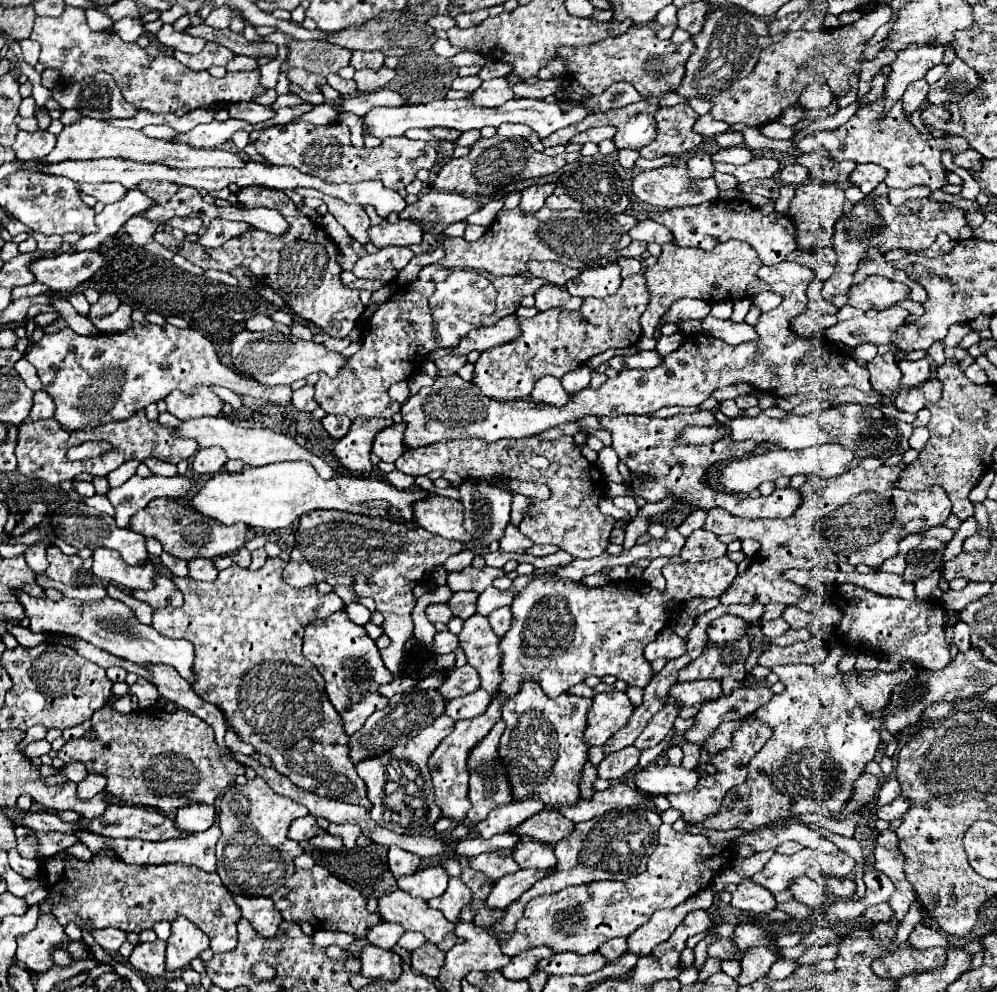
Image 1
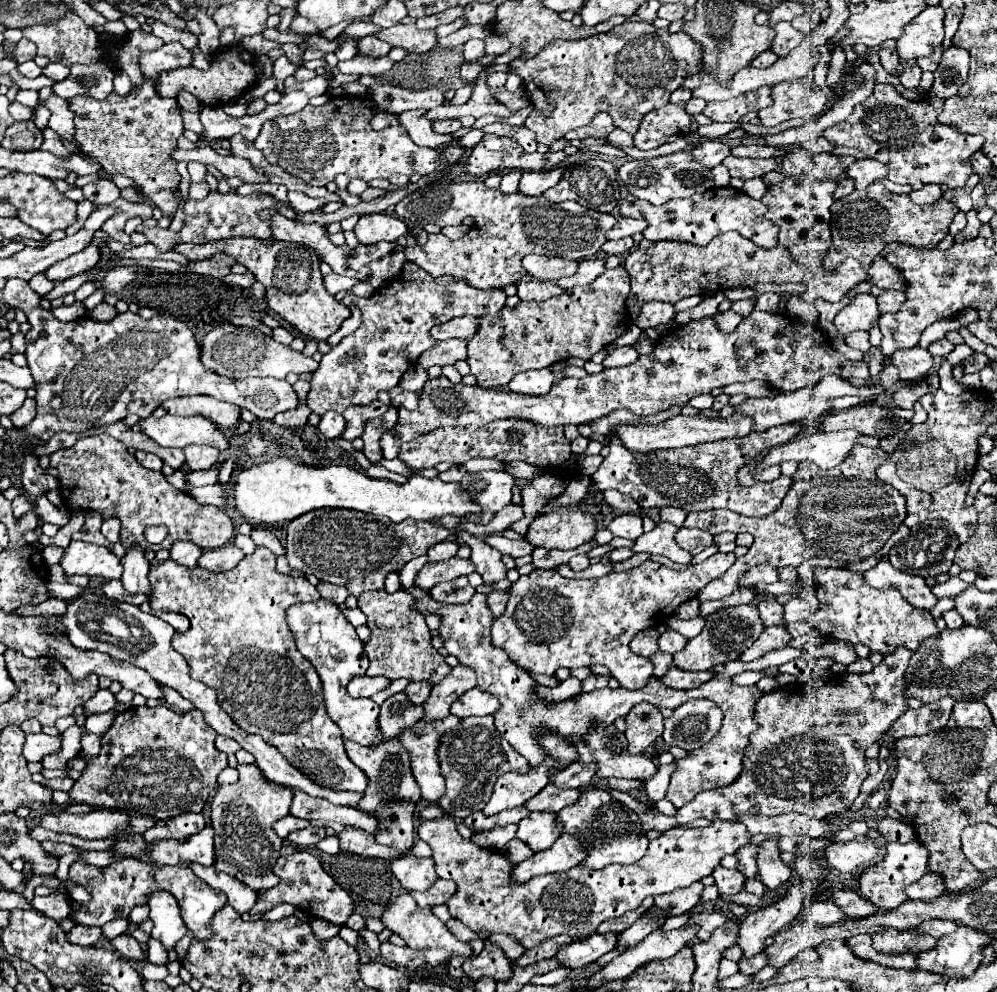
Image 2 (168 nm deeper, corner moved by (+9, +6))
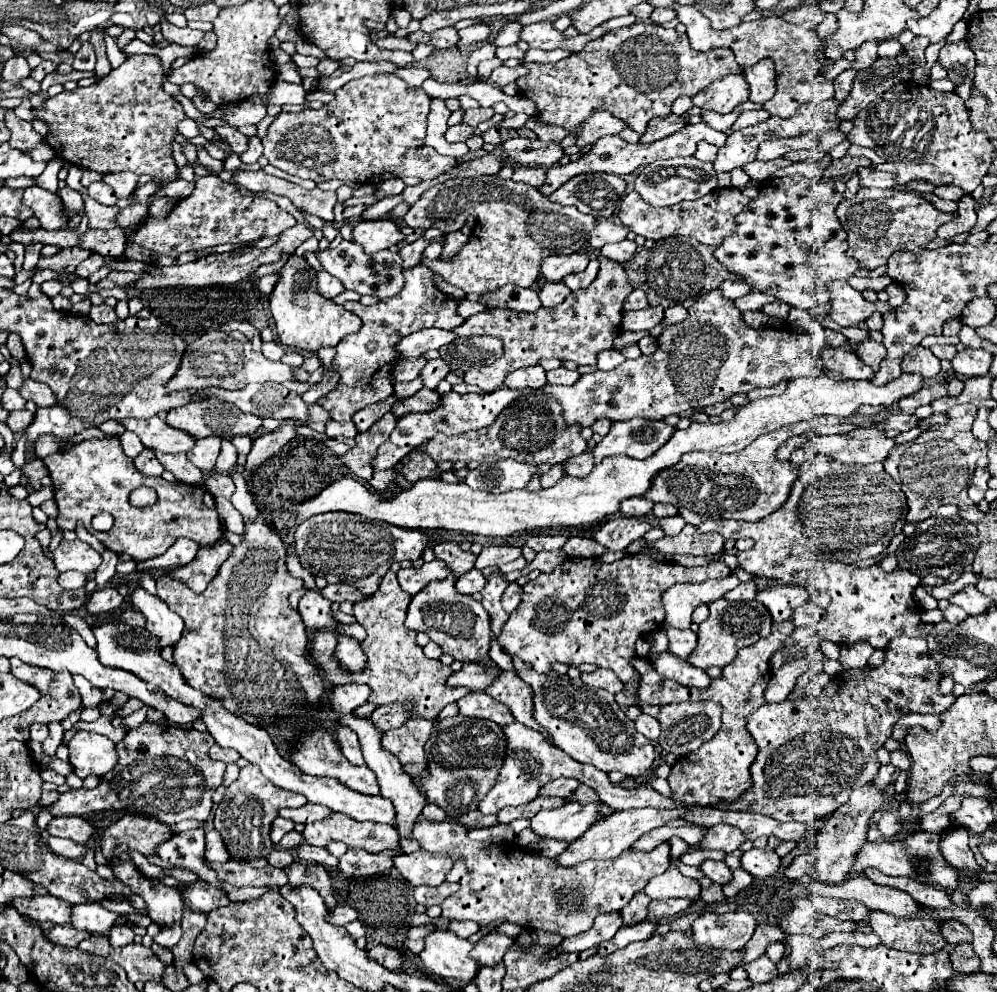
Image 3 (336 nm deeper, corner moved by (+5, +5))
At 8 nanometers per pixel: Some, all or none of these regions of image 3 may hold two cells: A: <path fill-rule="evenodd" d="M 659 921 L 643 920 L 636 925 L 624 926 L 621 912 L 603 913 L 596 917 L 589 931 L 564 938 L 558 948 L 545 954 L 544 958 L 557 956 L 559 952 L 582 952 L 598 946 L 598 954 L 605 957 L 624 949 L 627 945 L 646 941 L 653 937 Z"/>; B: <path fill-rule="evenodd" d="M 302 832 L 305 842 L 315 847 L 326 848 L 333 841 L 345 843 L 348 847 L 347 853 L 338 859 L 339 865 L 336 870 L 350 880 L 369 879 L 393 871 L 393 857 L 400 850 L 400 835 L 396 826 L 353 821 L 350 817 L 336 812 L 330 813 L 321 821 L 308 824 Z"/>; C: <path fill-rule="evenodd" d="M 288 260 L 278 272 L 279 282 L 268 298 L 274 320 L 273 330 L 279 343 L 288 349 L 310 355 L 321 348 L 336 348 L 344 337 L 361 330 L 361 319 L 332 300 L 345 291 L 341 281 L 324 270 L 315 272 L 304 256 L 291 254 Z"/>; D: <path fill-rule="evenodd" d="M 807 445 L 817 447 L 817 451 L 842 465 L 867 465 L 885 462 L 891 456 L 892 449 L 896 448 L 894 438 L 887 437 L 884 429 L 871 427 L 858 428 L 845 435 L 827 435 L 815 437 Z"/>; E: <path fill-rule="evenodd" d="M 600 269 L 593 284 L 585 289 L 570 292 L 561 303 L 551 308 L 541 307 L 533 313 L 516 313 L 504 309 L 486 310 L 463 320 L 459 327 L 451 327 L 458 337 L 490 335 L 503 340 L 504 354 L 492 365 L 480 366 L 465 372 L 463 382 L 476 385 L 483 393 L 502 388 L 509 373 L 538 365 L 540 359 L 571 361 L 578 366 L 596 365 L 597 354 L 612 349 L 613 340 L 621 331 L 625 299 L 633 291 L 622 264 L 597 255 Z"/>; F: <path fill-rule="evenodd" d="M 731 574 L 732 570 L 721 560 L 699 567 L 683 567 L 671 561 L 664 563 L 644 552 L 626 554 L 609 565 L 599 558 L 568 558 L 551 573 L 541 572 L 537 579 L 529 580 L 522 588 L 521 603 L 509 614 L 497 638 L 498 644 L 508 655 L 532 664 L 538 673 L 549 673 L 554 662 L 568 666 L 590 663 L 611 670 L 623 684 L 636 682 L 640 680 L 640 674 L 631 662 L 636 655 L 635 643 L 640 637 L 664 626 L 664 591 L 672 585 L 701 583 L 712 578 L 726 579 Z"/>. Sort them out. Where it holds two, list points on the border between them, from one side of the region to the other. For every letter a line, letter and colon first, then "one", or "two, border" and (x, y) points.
A: two, border (624, 926), (610, 939), (598, 946)
B: two, border (348, 848), (360, 847), (369, 852), (379, 852), (389, 848), (398, 851)
C: two, border (317, 273), (315, 275), (317, 291), (326, 298), (331, 299)
D: one
E: one
F: one

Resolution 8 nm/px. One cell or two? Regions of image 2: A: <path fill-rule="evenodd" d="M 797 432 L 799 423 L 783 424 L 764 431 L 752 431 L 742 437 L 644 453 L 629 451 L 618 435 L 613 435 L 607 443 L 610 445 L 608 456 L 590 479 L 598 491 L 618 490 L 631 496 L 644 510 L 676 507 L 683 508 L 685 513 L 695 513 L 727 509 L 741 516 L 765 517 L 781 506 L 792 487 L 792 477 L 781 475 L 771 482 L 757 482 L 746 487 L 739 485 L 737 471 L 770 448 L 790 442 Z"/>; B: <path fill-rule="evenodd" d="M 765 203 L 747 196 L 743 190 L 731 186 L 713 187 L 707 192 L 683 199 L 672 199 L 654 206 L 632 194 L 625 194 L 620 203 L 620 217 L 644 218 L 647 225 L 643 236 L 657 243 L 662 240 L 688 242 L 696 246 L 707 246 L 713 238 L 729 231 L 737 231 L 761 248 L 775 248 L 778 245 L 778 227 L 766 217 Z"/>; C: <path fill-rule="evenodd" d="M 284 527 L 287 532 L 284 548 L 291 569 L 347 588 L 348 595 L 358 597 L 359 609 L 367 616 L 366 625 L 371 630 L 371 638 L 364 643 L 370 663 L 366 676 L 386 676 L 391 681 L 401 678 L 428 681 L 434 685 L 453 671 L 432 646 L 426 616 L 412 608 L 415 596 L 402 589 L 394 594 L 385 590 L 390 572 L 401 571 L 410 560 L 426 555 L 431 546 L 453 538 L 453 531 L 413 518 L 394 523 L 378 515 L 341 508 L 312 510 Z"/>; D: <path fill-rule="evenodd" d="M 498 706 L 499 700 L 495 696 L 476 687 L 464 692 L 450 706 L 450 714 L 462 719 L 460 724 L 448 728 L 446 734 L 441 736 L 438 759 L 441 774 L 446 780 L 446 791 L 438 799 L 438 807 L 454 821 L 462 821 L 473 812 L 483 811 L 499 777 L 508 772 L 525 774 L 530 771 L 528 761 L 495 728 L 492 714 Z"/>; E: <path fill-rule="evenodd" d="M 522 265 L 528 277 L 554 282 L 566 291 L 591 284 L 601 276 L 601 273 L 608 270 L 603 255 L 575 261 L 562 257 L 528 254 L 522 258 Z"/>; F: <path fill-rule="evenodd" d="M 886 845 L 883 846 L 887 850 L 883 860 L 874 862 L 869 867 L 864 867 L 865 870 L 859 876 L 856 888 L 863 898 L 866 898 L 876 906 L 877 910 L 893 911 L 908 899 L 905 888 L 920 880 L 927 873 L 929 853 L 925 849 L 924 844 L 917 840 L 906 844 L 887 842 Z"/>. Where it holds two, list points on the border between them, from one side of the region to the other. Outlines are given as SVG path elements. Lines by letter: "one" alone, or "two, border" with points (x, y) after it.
A: one
B: one
C: two, border (384, 590), (362, 592), (357, 596)
D: two, border (491, 715), (468, 715), (462, 719)
E: two, border (578, 261), (577, 269), (570, 275), (561, 277), (556, 283)
F: one

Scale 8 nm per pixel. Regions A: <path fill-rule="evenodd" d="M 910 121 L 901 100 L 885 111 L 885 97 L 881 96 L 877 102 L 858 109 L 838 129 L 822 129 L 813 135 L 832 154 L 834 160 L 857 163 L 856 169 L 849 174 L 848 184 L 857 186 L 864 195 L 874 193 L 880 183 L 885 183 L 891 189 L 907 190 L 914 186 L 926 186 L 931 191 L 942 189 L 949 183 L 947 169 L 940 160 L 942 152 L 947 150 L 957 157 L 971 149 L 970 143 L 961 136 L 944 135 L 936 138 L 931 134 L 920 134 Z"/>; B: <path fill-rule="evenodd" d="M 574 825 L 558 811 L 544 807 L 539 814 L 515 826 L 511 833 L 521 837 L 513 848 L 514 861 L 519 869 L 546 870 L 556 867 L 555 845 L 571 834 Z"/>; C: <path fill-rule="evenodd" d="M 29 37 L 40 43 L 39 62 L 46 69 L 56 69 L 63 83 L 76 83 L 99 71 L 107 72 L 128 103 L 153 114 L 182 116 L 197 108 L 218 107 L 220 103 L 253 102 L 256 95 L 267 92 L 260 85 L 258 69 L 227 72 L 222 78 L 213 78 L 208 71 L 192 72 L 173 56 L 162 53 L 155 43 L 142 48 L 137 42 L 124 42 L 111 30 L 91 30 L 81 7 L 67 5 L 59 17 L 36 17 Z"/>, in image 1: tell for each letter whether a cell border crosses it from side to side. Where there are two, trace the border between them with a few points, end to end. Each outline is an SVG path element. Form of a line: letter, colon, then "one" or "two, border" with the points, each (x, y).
A: two, border (857, 163), (871, 162), (880, 165), (887, 174), (883, 180), (884, 182)
B: two, border (520, 836), (529, 834), (542, 841), (555, 844)
C: one

